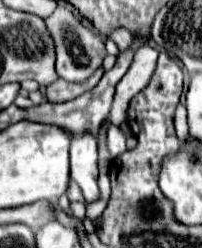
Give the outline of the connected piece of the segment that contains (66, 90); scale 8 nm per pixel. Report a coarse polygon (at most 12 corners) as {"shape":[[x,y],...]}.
{"shape":[[104,69],[84,83],[58,79],[46,87],[50,103],[64,103],[90,91],[100,81]]}

